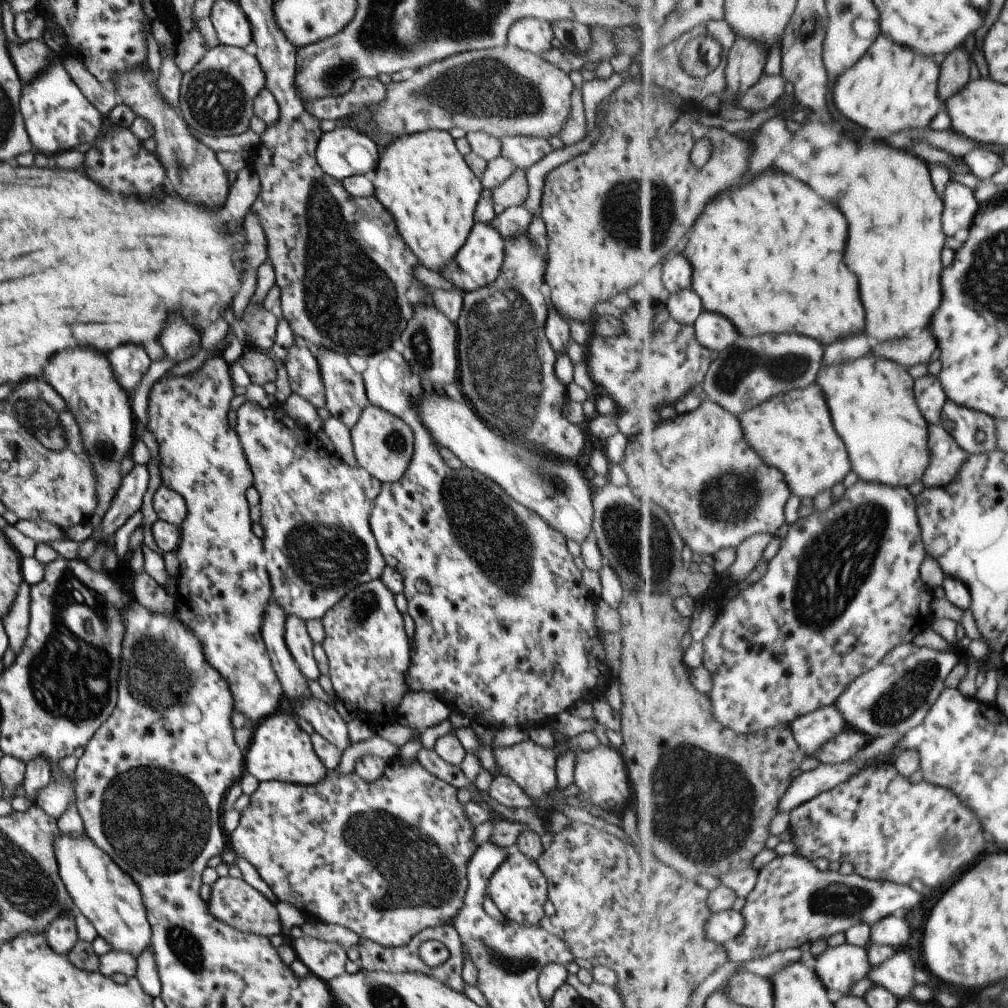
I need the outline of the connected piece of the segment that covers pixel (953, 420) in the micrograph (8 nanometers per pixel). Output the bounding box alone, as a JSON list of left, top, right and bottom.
[940,403,998,454]

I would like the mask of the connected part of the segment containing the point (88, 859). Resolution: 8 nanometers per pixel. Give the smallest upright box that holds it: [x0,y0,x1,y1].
[52,832,150,957]

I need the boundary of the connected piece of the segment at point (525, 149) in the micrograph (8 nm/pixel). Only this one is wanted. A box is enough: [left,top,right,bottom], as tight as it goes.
[500,136,553,170]

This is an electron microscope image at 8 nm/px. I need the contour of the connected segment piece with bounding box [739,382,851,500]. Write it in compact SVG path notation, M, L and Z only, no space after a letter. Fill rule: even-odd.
M821 385L795 389L774 396L759 406L742 412L740 421L745 438L753 450L769 465L789 476L793 494L815 500L816 496L845 480L851 472L851 460L845 442L837 434Z

